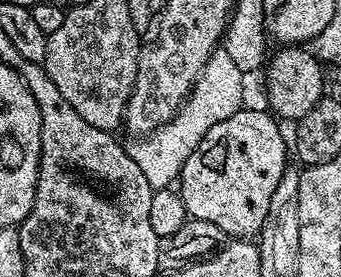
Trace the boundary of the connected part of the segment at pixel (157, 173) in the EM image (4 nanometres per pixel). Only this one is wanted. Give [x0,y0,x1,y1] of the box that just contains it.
[126,49,245,189]

